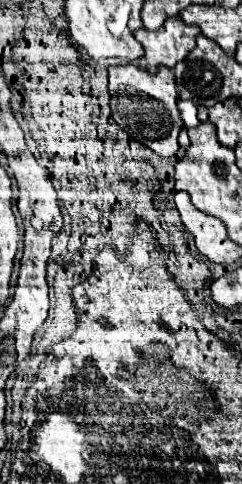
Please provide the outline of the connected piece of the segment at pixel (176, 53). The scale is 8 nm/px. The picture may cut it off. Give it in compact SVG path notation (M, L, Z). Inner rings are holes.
M168 18L160 30L138 30L136 40L144 46L148 70L156 72L160 66L174 68L182 62L188 52L196 46L196 36L200 34L198 26L186 26L180 18Z

